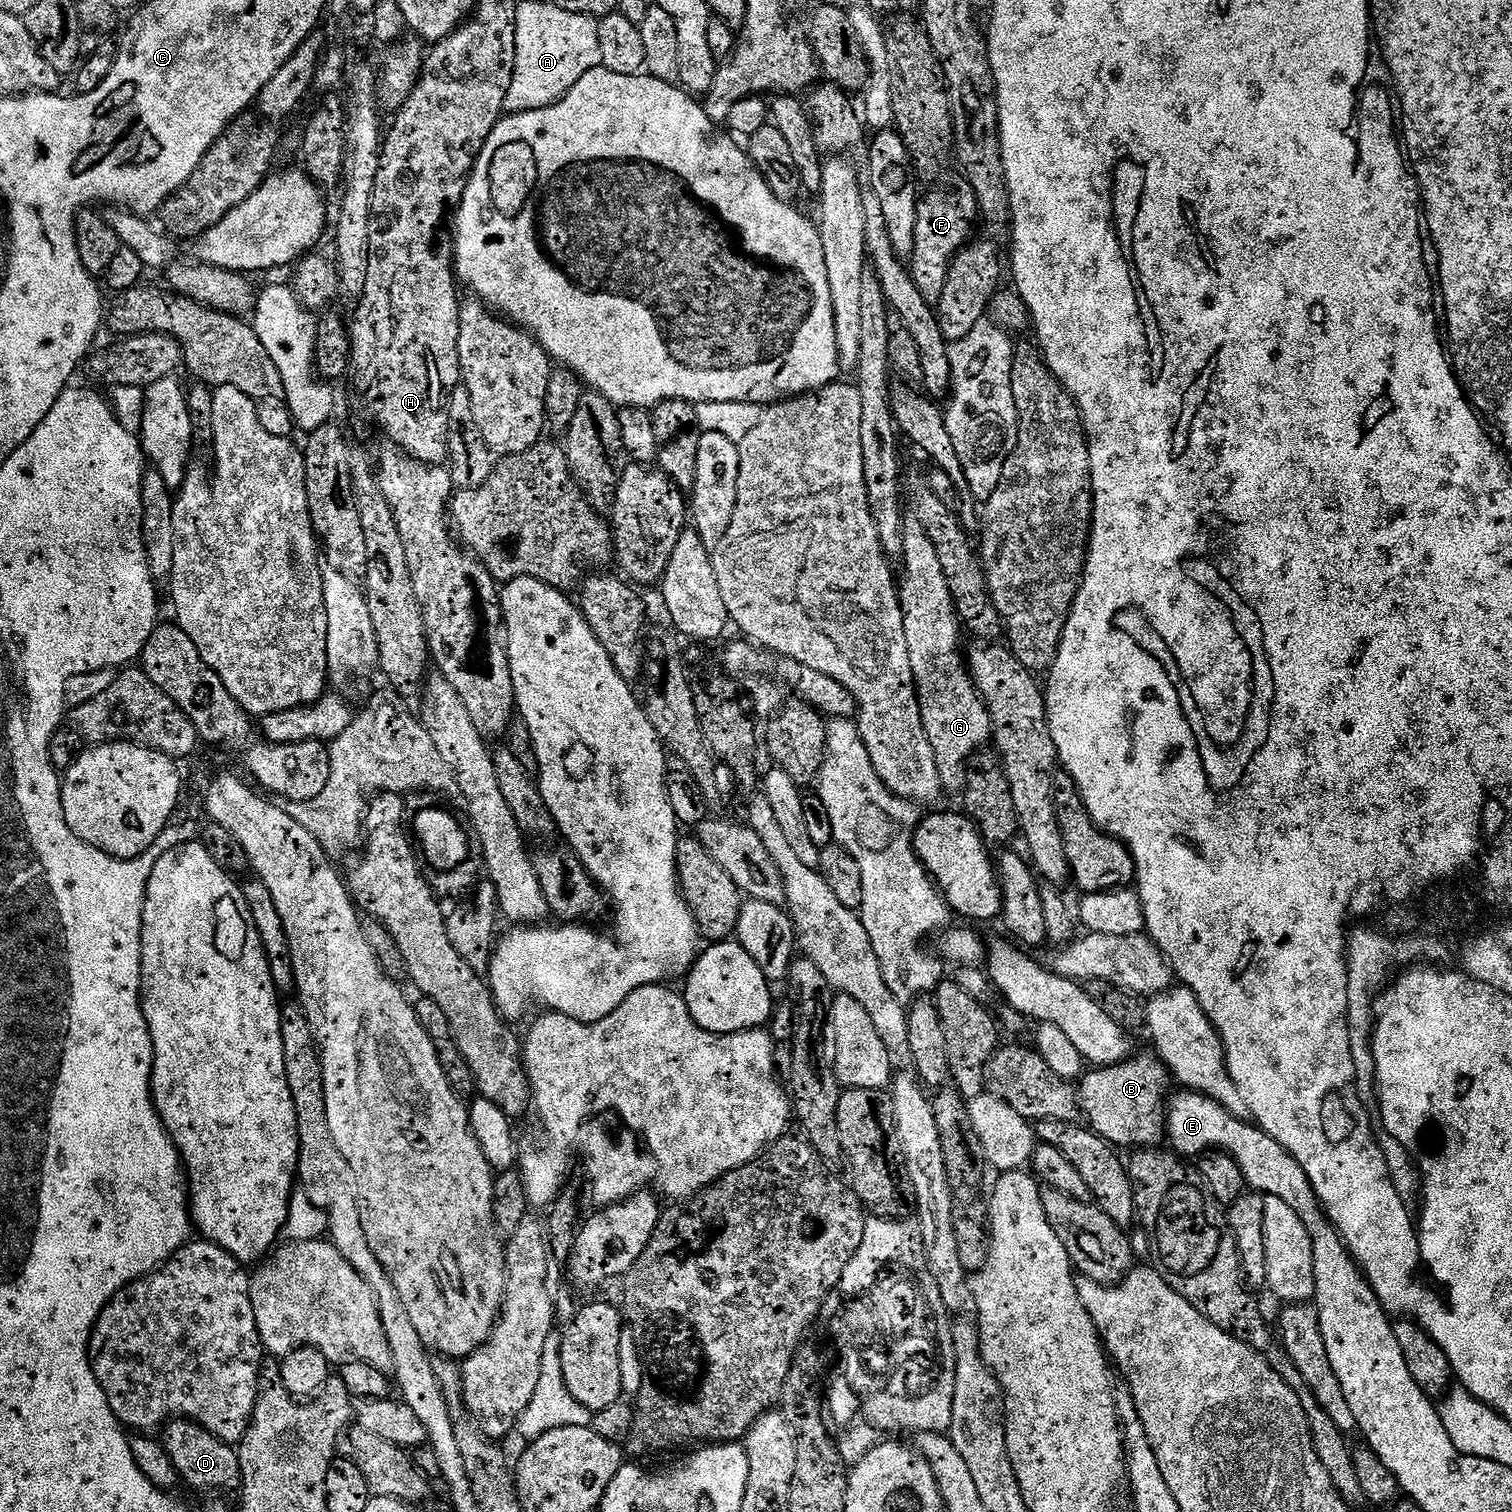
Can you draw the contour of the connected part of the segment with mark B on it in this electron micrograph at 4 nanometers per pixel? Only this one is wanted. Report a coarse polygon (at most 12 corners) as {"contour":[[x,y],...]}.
{"contour":[[1155,1054],[1089,1071],[1078,1112],[1105,1144],[1166,1130],[1170,1073]]}

